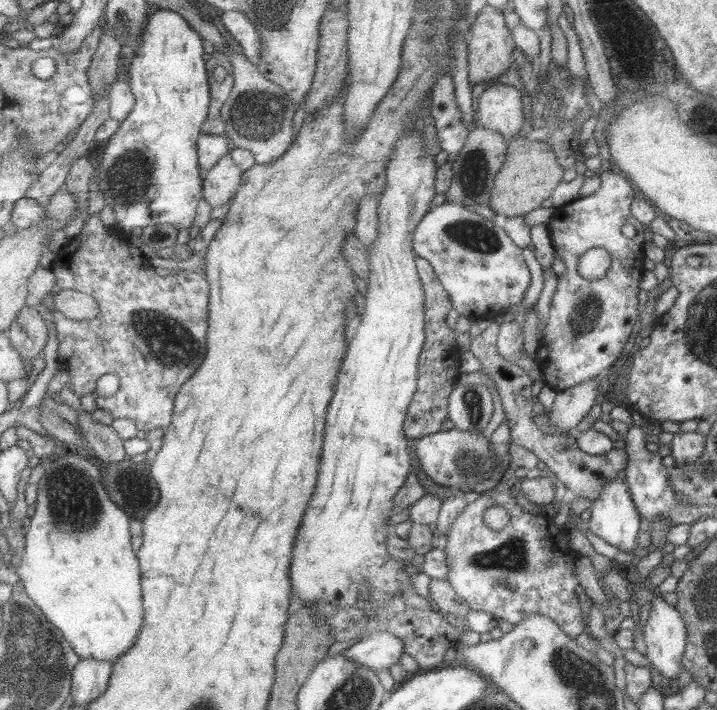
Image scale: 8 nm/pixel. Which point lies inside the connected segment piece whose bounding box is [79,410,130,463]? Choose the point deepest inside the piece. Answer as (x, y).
(109, 447)

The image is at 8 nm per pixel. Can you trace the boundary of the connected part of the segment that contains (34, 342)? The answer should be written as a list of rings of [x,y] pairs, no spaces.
[[[26,305],[10,330],[10,337],[23,358],[31,364],[38,355],[44,356],[44,348],[50,340],[50,330],[37,307]]]

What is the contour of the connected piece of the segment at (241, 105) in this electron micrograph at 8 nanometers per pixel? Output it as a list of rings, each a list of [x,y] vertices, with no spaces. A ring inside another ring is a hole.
[[[226,48],[224,55],[231,61],[237,78],[236,86],[223,108],[223,119],[227,122],[227,135],[233,147],[253,150],[257,164],[270,164],[292,148],[296,136],[294,114],[298,104],[281,84],[264,76],[261,68],[254,65],[247,54],[232,56],[232,50]]]

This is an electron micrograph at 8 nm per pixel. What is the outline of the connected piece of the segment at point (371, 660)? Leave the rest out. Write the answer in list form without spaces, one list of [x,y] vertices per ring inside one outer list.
[[[386,631],[375,634],[368,640],[358,641],[344,651],[352,662],[359,662],[380,673],[391,670],[400,662],[400,656],[404,656],[405,642]]]

